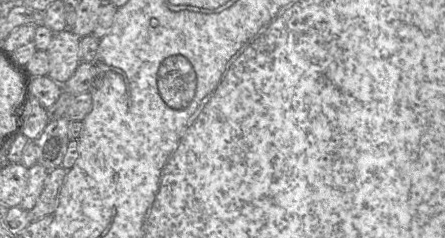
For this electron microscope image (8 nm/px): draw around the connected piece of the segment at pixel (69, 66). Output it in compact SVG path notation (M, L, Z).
M70 29L55 33L48 49L48 77L64 85L75 73L81 63L81 38Z

